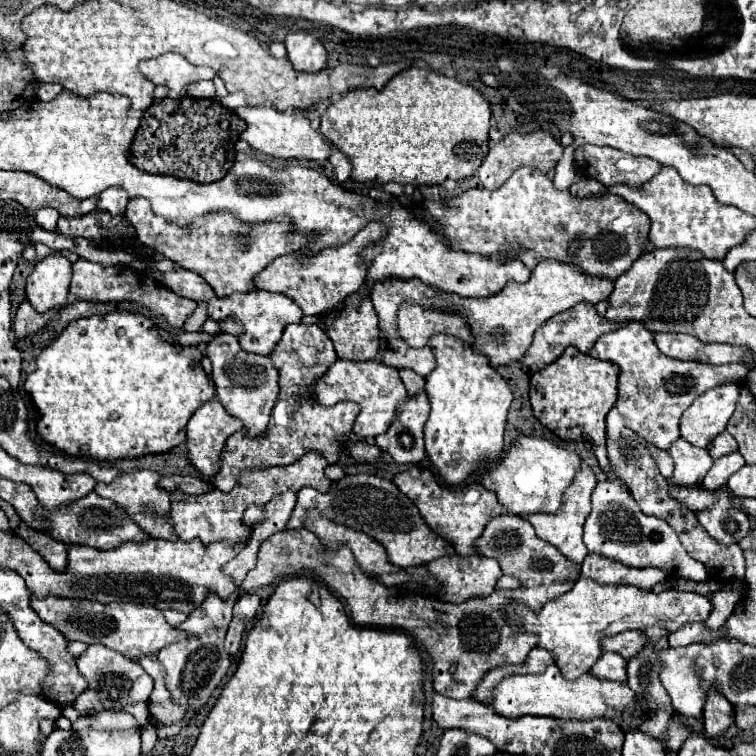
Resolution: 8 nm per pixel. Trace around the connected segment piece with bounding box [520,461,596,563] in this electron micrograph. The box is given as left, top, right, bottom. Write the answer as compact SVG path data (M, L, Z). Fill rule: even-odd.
M582 461L580 471L574 475L574 481L570 483L570 487L564 493L564 501L560 505L560 513L528 513L528 515L520 515L526 521L532 523L532 527L536 529L536 533L546 539L548 543L552 543L556 549L560 549L560 553L564 553L564 557L572 563L582 563L584 557L588 555L586 545L582 543L582 527L584 521L590 513L590 493L596 487L596 477L592 473L592 469Z

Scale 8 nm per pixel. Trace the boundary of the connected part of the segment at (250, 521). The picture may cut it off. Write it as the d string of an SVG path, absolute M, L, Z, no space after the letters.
M250 505L243 515L243 521L252 528L264 516L264 506Z

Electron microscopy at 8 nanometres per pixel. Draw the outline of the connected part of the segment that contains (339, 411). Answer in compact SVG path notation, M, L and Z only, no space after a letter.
M288 325L270 359L280 375L280 401L274 405L268 431L264 435L248 437L246 429L242 429L228 439L226 449L222 453L222 469L220 473L208 479L208 483L212 483L224 493L232 491L232 487L236 485L236 479L240 475L238 471L248 467L268 469L276 465L290 465L310 449L326 457L330 463L338 461L342 453L340 441L350 439L354 419L360 411L356 403L348 401L338 403L334 407L322 407L312 397L312 385L316 383L316 379L322 377L328 367L338 359L336 351L332 349L332 341L318 325Z

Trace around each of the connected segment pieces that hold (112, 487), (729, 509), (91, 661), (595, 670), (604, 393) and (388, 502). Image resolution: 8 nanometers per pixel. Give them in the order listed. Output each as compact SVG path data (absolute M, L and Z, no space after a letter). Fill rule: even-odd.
M134 471L134 473L124 473L124 477L116 477L116 481L112 483L96 483L96 493L100 497L106 497L110 501L114 501L120 509L124 509L124 513L136 523L140 525L140 529L144 533L148 533L154 539L168 539L168 541L176 541L176 533L172 529L172 523L168 521L168 509L170 509L170 493L166 489L158 487L158 479L160 475L154 471Z
M718 489L716 501L700 511L696 517L700 525L722 545L738 543L750 533L750 517L740 509L740 503L732 503L728 489Z
M90 645L88 651L78 657L78 669L88 679L90 689L98 693L100 701L106 707L122 707L122 705L130 705L138 701L148 701L154 689L154 679L140 667L138 661L132 661L124 657L122 653L108 649L104 645ZM106 681L108 681L108 687L106 687Z
M604 653L600 661L592 667L592 675L600 679L610 679L610 681L626 681L626 659L618 653Z
M568 347L560 359L550 363L542 371L534 373L530 381L530 403L534 417L564 441L592 443L594 455L598 457L598 463L606 473L612 473L612 469L608 469L608 457L604 449L604 419L618 397L618 373L620 369L614 363L600 361L596 357L580 353L576 347Z
M368 473L344 475L338 483L332 485L332 489L328 493L320 493L312 487L302 489L298 493L298 503L290 517L288 529L302 527L306 509L318 509L322 515L326 513L334 523L346 525L350 529L356 529L356 531L362 531L362 533L374 537L376 541L380 541L386 547L390 561L398 567L426 565L428 561L436 561L444 555L456 553L452 543L438 537L424 523L416 505L404 493L400 493L400 489L396 489L396 485L392 485L390 479L384 479L380 475L368 475Z

